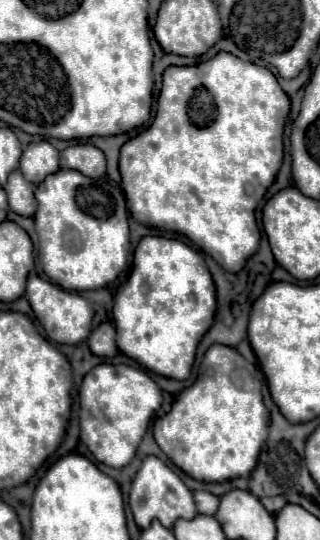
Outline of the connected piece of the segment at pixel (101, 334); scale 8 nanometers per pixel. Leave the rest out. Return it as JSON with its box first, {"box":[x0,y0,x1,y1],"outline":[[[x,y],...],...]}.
{"box":[88,322,118,356],"outline":[[[102,322],[98,328],[94,328],[88,338],[88,346],[96,356],[116,356],[118,348],[114,344],[114,326],[110,322]]]}

